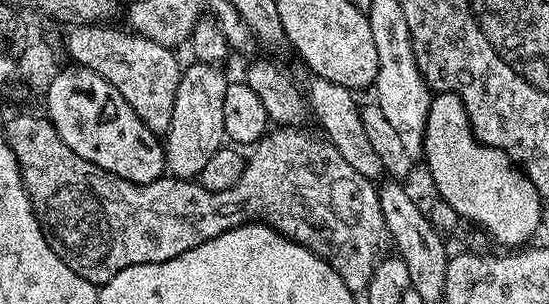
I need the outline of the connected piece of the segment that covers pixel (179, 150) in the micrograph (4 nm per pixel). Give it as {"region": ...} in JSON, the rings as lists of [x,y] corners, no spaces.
{"region":[[[193,63],[186,65],[176,93],[176,103],[170,120],[170,132],[165,134],[166,167],[179,179],[197,178],[208,167],[208,159],[224,147],[224,101],[228,79],[217,65]]]}

